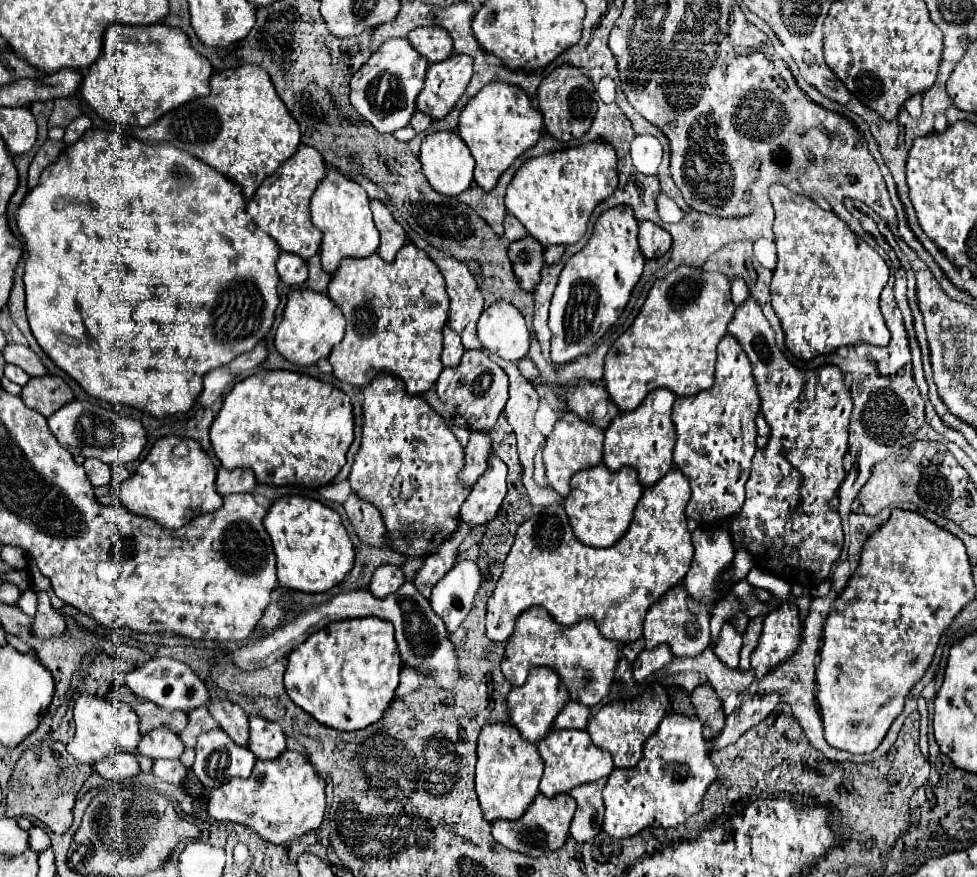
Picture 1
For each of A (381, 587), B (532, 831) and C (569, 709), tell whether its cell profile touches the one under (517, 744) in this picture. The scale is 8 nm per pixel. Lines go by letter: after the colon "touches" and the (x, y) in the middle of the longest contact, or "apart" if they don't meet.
A: apart
B: touches (521, 815)
C: apart

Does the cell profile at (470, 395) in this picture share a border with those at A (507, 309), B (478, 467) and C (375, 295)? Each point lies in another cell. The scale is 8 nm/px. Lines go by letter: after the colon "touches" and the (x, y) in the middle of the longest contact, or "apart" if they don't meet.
A: touches (484, 350)
B: touches (480, 432)
C: touches (437, 377)

